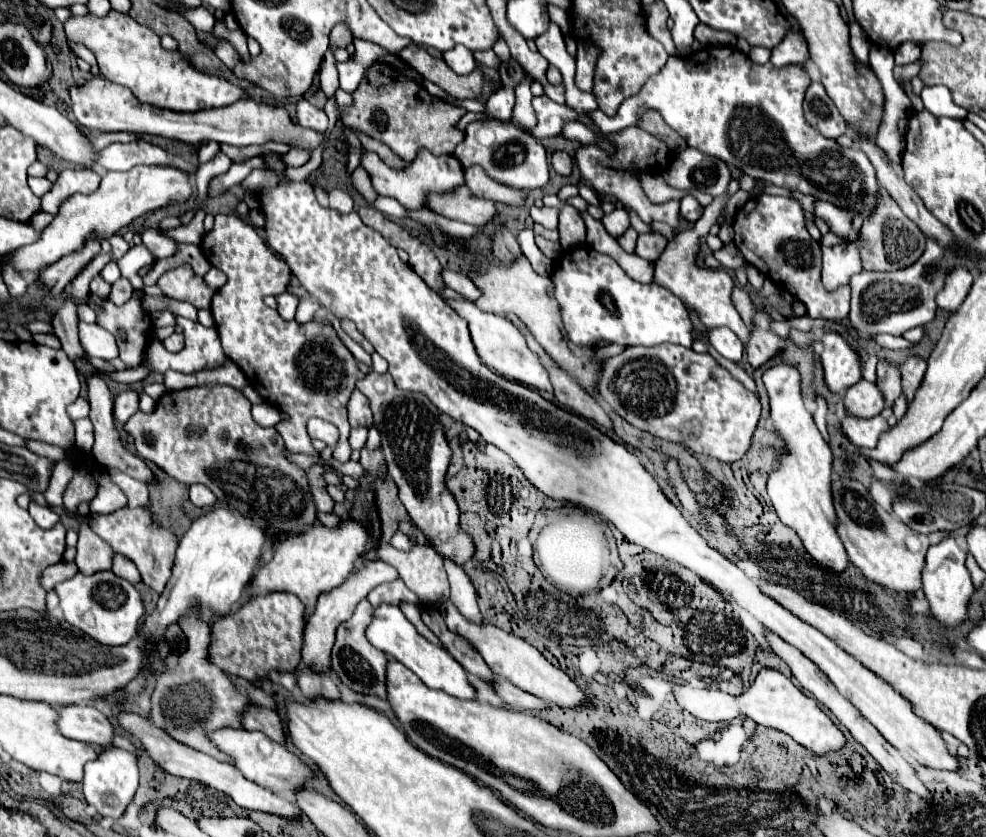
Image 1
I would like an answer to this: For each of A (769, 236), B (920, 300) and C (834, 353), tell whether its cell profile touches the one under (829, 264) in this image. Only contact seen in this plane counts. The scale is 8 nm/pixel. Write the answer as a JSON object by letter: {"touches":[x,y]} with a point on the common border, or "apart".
{"A":{"touches":[820,275]},"B":{"touches":[853,275]},"C":"apart"}

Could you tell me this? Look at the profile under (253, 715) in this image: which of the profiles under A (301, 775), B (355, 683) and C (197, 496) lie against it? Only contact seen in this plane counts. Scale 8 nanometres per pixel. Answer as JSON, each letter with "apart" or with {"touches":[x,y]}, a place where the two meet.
{"A":{"touches":[263,734]},"B":"apart","C":"apart"}

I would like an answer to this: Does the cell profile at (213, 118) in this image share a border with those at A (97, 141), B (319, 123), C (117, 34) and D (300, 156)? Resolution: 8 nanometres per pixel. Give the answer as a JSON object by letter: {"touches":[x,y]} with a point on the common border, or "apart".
{"A":{"touches":[105,131]},"B":{"touches":[310,128]},"C":{"touches":[168,108]},"D":{"touches":[303,146]}}

